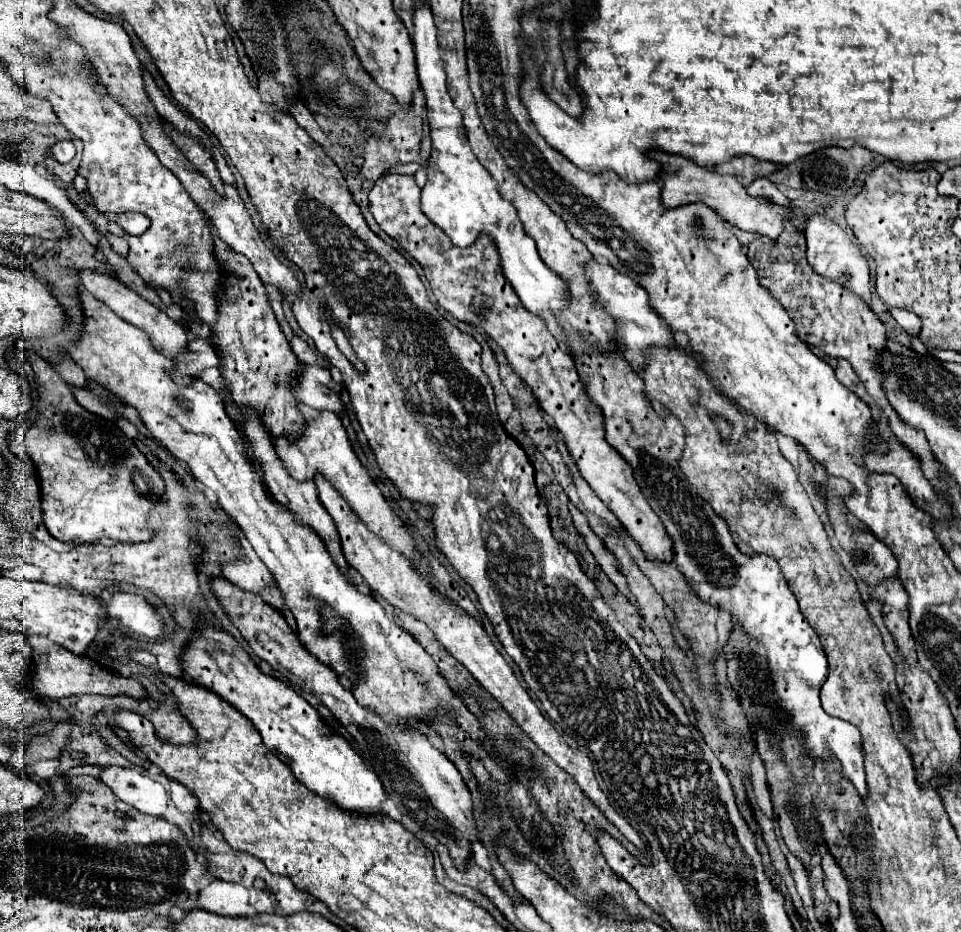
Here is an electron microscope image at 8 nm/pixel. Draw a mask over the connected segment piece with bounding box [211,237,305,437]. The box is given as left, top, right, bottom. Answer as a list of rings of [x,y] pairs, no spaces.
[[[215,237],[215,255],[231,273],[225,289],[219,295],[219,319],[215,325],[211,325],[211,341],[223,357],[221,373],[227,379],[237,405],[251,405],[261,415],[271,435],[293,437],[305,419],[295,407],[295,397],[289,389],[289,375],[295,373],[301,363],[293,355],[289,341],[275,321],[265,285],[253,271],[249,259],[229,249],[225,241],[219,241],[219,237]]]

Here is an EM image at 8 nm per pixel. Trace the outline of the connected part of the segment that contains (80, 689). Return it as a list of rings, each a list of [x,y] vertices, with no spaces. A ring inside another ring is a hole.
[[[31,635],[27,637],[27,643],[33,647],[33,663],[35,663],[35,673],[33,673],[33,683],[31,689],[45,699],[63,699],[63,697],[71,697],[71,695],[127,695],[133,699],[145,699],[147,697],[147,689],[137,681],[137,679],[127,679],[121,677],[117,673],[113,673],[111,669],[103,667],[97,659],[91,659],[87,655],[73,655],[71,651],[67,651],[61,645],[51,643],[45,637],[37,637]]]

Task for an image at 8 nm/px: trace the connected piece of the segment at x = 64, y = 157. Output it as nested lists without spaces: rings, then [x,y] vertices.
[[[57,141],[51,149],[49,155],[57,159],[59,163],[69,163],[75,157],[75,145],[71,141]]]

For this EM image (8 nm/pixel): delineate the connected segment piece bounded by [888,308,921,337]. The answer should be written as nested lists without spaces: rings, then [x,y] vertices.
[[[889,308],[890,315],[905,329],[909,335],[919,336],[921,330],[921,321],[917,315],[912,312],[899,308]]]

